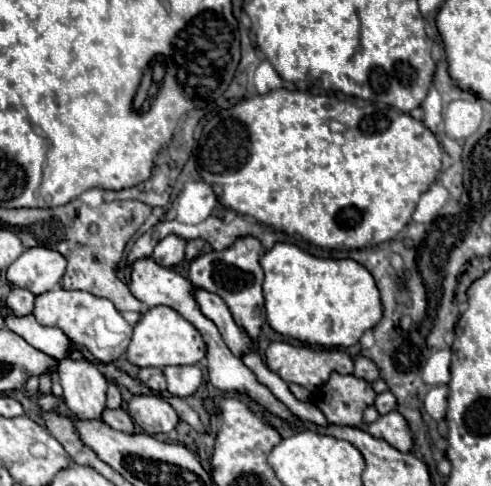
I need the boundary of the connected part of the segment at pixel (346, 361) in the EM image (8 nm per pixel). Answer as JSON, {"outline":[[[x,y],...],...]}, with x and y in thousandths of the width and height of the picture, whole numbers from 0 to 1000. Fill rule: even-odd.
{"outline":[[[564,702],[564,706],[552,706],[548,718],[544,718],[544,755],[564,767],[576,784],[585,788],[605,788],[629,805],[642,805],[646,796],[654,796],[654,788],[666,788],[670,772],[678,763],[695,767],[695,772],[707,772],[707,767],[719,767],[719,743],[715,735],[695,722],[695,718],[658,718],[658,714],[629,714],[629,710],[593,710],[593,706],[580,706],[580,702]]]}

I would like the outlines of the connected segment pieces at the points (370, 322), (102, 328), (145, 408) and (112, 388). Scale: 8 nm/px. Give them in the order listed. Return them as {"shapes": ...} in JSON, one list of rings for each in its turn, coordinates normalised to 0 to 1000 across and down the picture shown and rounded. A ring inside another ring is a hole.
{"shapes":[[[[560,500],[560,508],[532,529],[532,549],[540,558],[536,607],[544,660],[564,685],[580,693],[658,714],[715,714],[735,698],[747,677],[764,673],[780,652],[776,607],[760,566],[719,533],[654,533],[629,525],[597,500]]],[[[124,591],[92,599],[71,611],[67,648],[84,669],[120,673],[124,681],[132,681],[132,689],[153,710],[177,718],[206,747],[226,747],[242,739],[259,722],[271,689],[271,673],[251,656],[251,648],[222,615],[193,611],[177,599],[136,599]]],[[[271,817],[263,829],[263,854],[303,895],[344,891],[365,870],[360,846],[348,837],[348,829],[340,829],[328,817]]],[[[222,784],[218,792],[218,837],[242,837],[246,833],[246,809],[242,809],[242,796],[234,784]]]]}

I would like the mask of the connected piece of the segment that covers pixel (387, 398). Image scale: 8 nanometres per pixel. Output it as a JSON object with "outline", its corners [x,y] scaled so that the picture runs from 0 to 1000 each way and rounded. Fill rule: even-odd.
{"outline":[[[796,805],[772,809],[768,821],[764,821],[764,837],[768,837],[768,846],[776,854],[784,854],[784,850],[792,850],[792,846],[800,846],[809,837],[809,821],[804,821],[804,813]]]}

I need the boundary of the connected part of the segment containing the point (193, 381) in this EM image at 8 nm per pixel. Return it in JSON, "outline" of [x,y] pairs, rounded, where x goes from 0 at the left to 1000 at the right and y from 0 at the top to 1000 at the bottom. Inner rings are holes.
{"outline":[[[336,755],[332,759],[340,780],[340,805],[356,817],[389,817],[401,809],[405,792],[413,788],[413,767],[405,755]]]}

